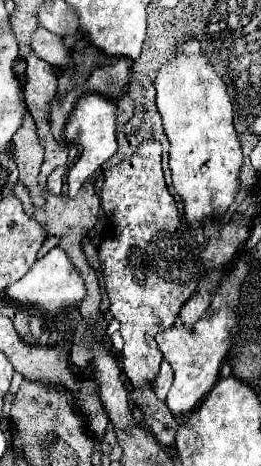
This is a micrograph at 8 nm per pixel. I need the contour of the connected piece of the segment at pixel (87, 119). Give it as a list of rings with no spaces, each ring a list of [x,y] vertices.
[[[84,94],[72,116],[70,116],[70,126],[78,126],[78,138],[76,144],[80,146],[80,156],[78,168],[94,168],[94,164],[104,164],[116,150],[118,150],[118,138],[116,138],[116,104],[100,94]]]

